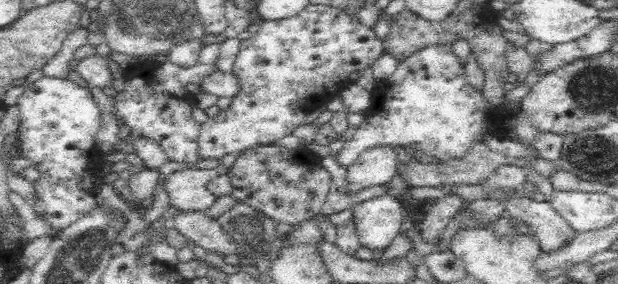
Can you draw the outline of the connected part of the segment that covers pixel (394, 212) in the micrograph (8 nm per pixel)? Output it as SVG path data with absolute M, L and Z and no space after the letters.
M384 193L354 204L350 221L354 222L362 246L369 249L379 249L377 252L380 253L391 245L394 238L401 235L400 225L407 219L407 216L402 199Z

